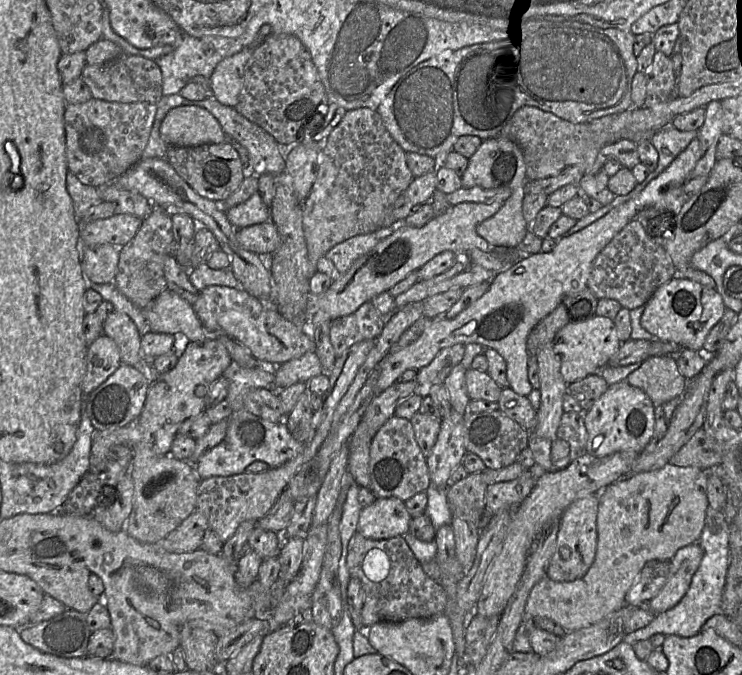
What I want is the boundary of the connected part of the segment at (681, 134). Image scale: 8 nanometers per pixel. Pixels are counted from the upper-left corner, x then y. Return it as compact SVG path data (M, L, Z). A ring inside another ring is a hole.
M667 124L663 128L657 130L650 141L658 152L658 166L650 173L650 168L647 167L648 175L644 182L648 184L652 179L659 175L671 164L677 155L687 148L692 139L697 136L698 130L680 131L672 124Z

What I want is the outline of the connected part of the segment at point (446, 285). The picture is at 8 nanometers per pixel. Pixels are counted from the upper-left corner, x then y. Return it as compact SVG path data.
M459 258L447 271L427 280L419 280L407 291L397 295L394 298L395 307L400 309L408 303L422 302L453 287L465 289L468 286L490 282L496 274L495 271Z

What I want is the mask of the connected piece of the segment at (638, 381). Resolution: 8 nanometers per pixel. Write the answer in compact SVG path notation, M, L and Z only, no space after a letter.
M674 356L648 357L628 375L627 382L645 392L654 406L681 398L688 383L679 372Z

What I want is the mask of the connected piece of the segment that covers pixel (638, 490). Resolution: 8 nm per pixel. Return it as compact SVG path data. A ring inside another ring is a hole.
M670 463L658 470L641 472L636 474L628 474L614 483L604 488L598 496L598 513L597 513L597 548L593 564L587 573L579 579L571 582L555 582L547 576L543 577L531 590L524 613L524 621L526 619L534 619L535 617L545 617L559 624L566 632L573 632L582 628L589 627L609 614L619 610L625 605L625 597L636 579L638 578L644 565L651 560L670 561L675 553L682 547L698 543L705 522L706 510L709 506L707 500L707 476L708 474L697 467L679 467Z

